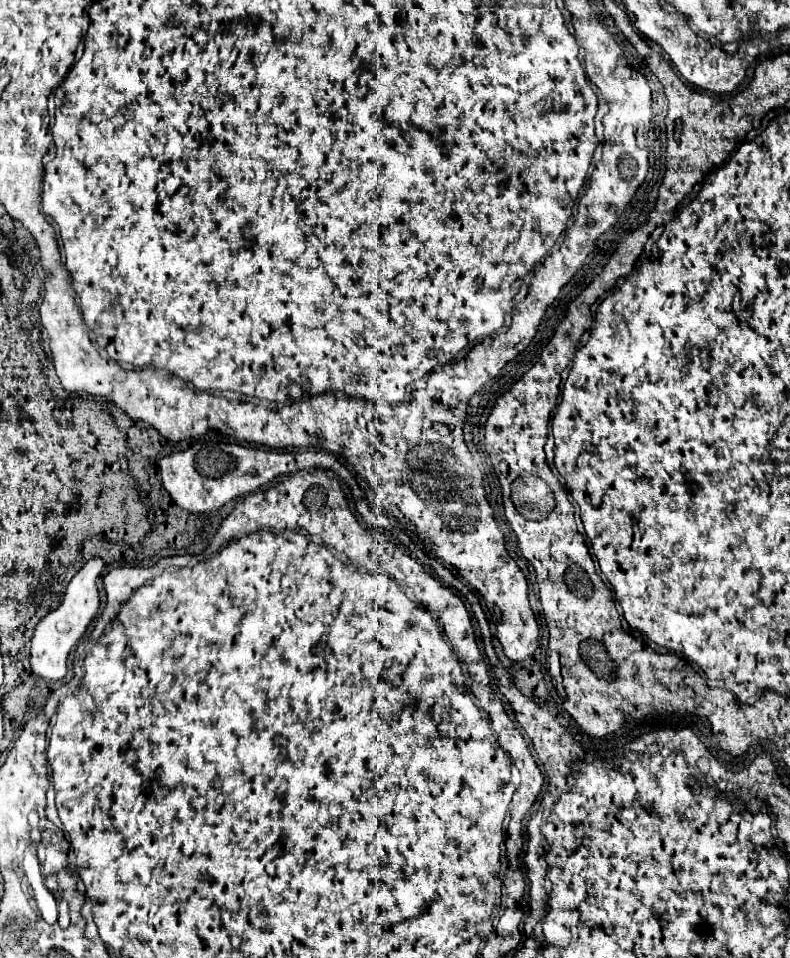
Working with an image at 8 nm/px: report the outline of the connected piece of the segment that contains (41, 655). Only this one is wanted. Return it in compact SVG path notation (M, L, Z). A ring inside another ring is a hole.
M100 557L90 559L68 583L64 599L58 609L50 611L38 625L36 633L32 637L32 649L30 649L30 665L32 671L48 681L58 681L66 675L66 663L68 663L68 653L74 647L74 643L86 633L90 621L100 609L100 595L96 587L96 579L104 569L104 561Z

